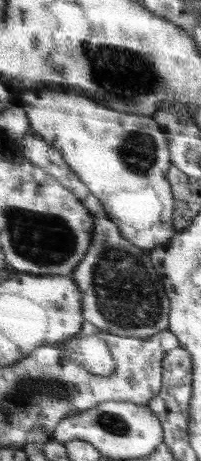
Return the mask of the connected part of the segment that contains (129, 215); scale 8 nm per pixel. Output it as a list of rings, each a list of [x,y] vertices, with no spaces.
[[[60,89],[22,90],[17,103],[25,110],[30,129],[37,131],[51,147],[59,151],[89,191],[102,200],[109,219],[118,224],[122,235],[133,246],[151,251],[174,237],[177,232],[173,225],[175,198],[167,179],[167,171],[173,161],[170,159],[169,141],[151,116],[118,112],[78,92]]]

